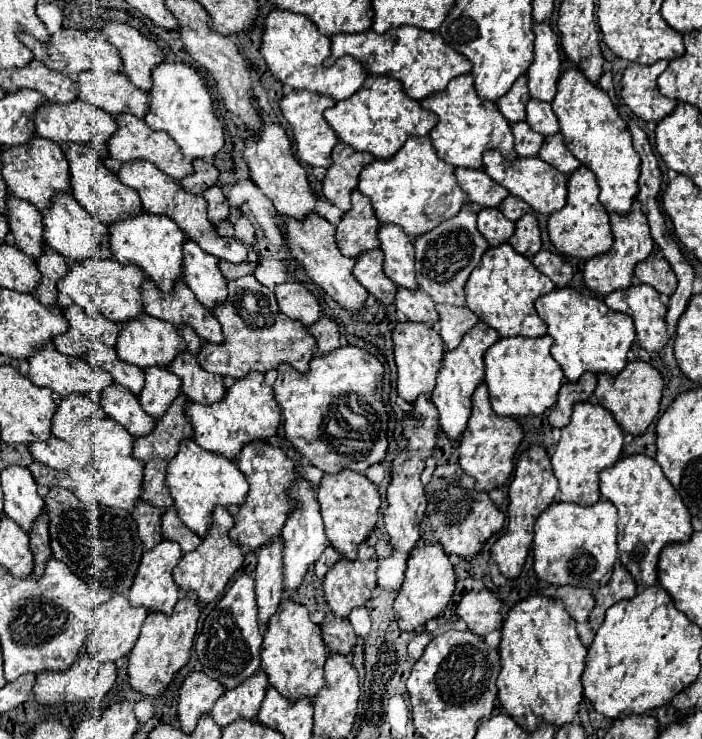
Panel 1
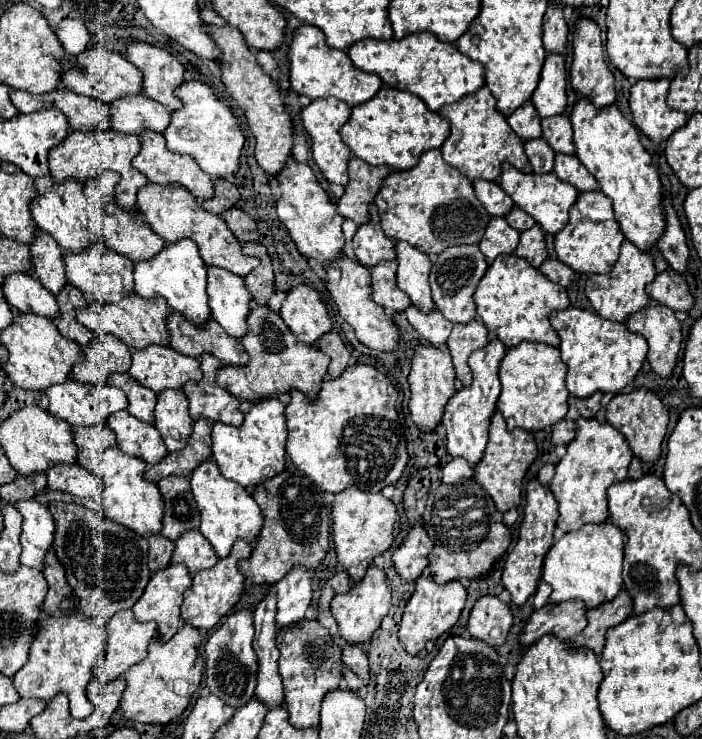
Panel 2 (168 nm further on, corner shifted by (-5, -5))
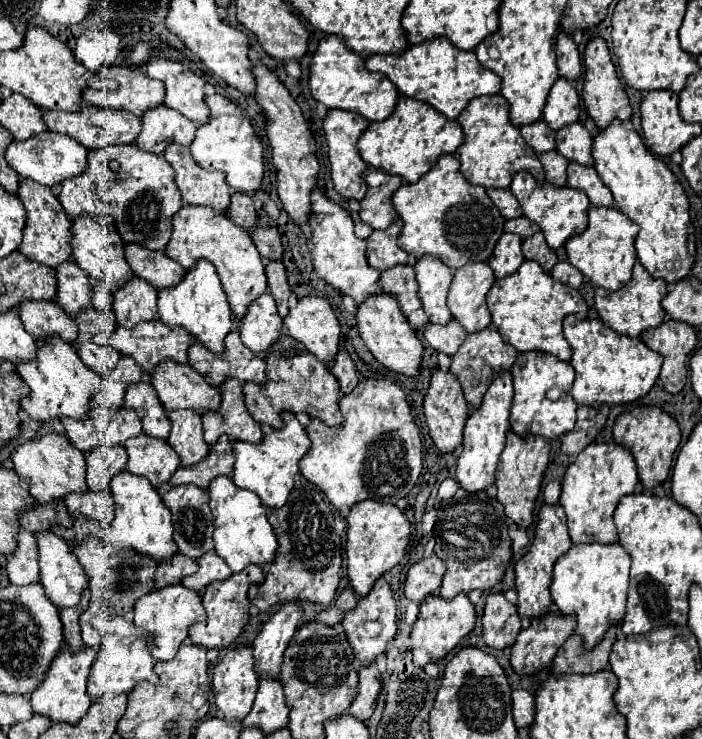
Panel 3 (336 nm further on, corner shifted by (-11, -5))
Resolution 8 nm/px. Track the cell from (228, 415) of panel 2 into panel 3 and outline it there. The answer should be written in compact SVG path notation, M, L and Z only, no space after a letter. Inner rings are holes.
M228 382L222 392L222 406L218 414L204 414L204 440L206 444L216 444L222 434L226 434L230 440L250 442L258 444L262 440L262 426L254 422L254 418L248 414L242 394L240 382Z

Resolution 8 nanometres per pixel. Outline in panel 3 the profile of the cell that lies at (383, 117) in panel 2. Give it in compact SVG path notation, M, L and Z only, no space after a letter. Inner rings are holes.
M402 94L392 116L384 122L372 122L368 126L368 130L360 136L358 148L368 166L396 174L406 182L418 182L442 154L454 154L462 142L464 132L458 120L444 118L444 114L432 106Z

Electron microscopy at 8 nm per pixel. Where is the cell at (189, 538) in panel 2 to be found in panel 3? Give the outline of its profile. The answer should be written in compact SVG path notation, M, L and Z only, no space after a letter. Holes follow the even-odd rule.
M210 550L208 554L204 554L204 558L198 560L198 572L192 578L184 578L184 586L202 594L204 588L216 580L226 580L230 578L230 568L228 564L214 552Z

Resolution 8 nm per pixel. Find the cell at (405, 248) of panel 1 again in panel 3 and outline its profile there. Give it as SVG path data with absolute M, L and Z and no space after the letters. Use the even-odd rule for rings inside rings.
M420 258L414 266L418 280L418 294L422 298L422 308L434 324L448 324L452 320L452 312L446 304L446 294L452 284L452 270L448 266L436 262L436 258Z

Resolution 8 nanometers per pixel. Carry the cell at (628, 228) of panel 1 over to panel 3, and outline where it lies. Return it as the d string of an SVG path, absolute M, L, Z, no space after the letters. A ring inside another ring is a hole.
M636 262L634 272L632 272L632 280L622 290L608 292L604 288L598 288L594 302L596 302L596 310L600 314L600 320L608 328L612 328L618 334L624 334L628 338L638 338L644 330L660 326L664 322L664 318L666 318L666 312L662 308L664 294L668 294L668 286L664 286L664 282L660 282L660 280L654 280L644 270L644 266L640 266L640 262Z

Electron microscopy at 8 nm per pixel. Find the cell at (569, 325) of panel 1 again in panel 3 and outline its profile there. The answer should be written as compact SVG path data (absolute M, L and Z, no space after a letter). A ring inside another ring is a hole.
M568 316L564 320L564 336L570 342L572 352L574 352L572 360L570 360L570 364L576 370L576 380L574 380L574 386L572 386L572 398L580 406L600 408L602 404L630 404L630 402L636 402L652 390L652 386L656 384L656 380L660 376L660 368L662 368L660 354L648 350L642 340L636 340L636 338L632 340L628 336L616 334L614 330L604 326L600 320L578 320L574 316Z

